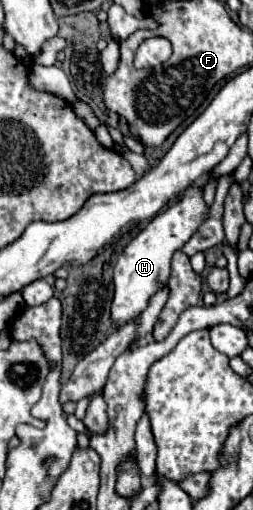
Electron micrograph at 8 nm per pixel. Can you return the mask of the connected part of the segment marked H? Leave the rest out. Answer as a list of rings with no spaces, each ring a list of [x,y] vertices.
[[[189,187],[181,201],[167,207],[159,215],[155,215],[149,225],[125,247],[121,253],[115,269],[113,269],[113,281],[115,281],[115,295],[111,303],[111,321],[115,327],[123,327],[131,321],[135,321],[149,305],[149,297],[163,289],[169,281],[169,265],[171,257],[177,249],[181,249],[191,235],[197,231],[197,227],[207,217],[207,205],[203,201],[203,193],[199,187]]]

